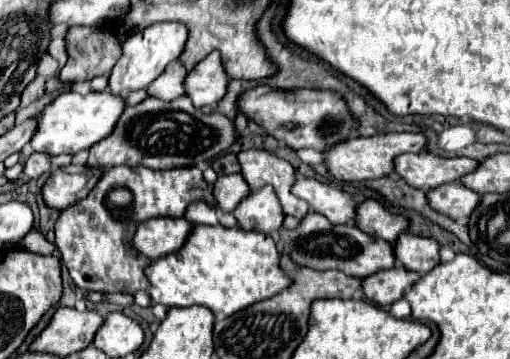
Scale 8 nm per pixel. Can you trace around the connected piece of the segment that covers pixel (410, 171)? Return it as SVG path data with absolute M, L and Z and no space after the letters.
M404 153L394 161L394 171L410 185L432 189L458 181L464 173L474 171L478 161L466 157L440 157L432 153Z

